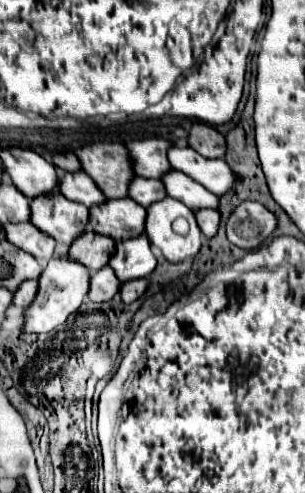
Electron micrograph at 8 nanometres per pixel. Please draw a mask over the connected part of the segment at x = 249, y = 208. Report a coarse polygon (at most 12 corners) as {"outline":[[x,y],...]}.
{"outline":[[246,202],[226,224],[228,240],[254,250],[270,238],[278,218]]}

